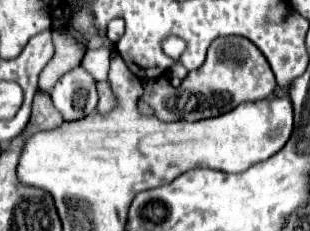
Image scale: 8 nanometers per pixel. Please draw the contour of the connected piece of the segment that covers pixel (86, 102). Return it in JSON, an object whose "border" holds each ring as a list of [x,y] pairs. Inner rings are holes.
{"border":[[[79,66],[63,74],[51,90],[51,100],[65,122],[81,120],[95,112],[97,90],[95,80]]]}

